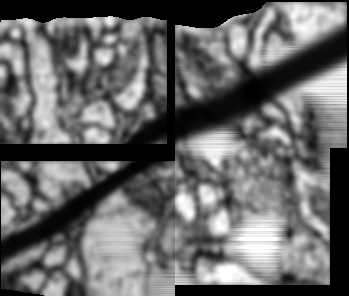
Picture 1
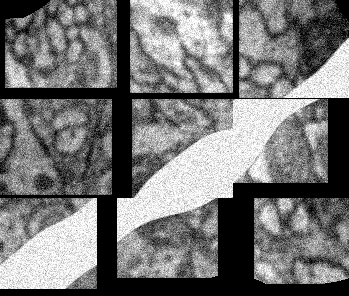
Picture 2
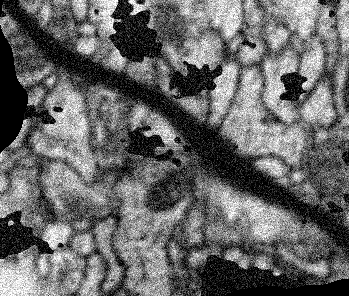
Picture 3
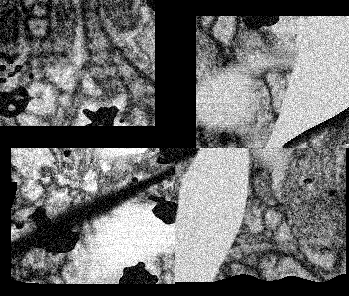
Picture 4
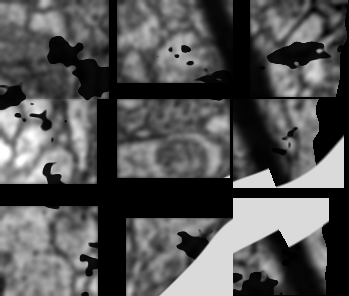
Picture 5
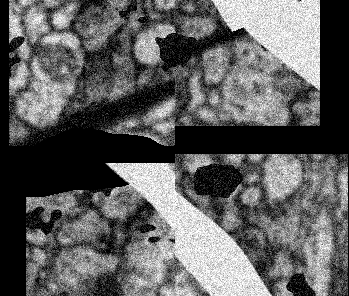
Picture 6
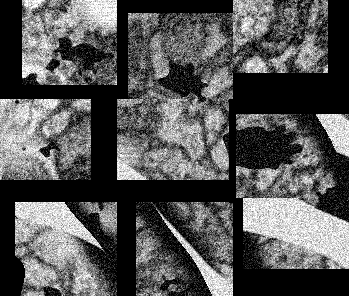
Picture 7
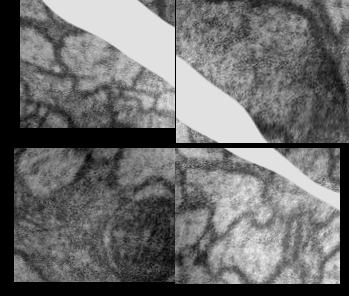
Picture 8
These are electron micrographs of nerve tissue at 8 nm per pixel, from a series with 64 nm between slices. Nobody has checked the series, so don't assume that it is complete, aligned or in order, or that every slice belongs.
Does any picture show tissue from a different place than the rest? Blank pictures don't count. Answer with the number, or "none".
8

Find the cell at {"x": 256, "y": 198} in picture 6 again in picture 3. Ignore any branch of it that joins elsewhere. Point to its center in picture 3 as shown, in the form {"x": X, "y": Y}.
{"x": 86, "y": 48}

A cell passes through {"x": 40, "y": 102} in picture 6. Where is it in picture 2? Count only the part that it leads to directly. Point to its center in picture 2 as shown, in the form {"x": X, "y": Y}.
{"x": 280, "y": 157}

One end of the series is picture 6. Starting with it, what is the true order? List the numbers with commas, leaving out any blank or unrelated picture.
6, 5, 7, 2, 1, 4, 3

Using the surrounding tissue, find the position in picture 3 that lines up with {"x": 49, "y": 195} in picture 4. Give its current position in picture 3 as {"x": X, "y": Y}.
{"x": 13, "y": 162}

